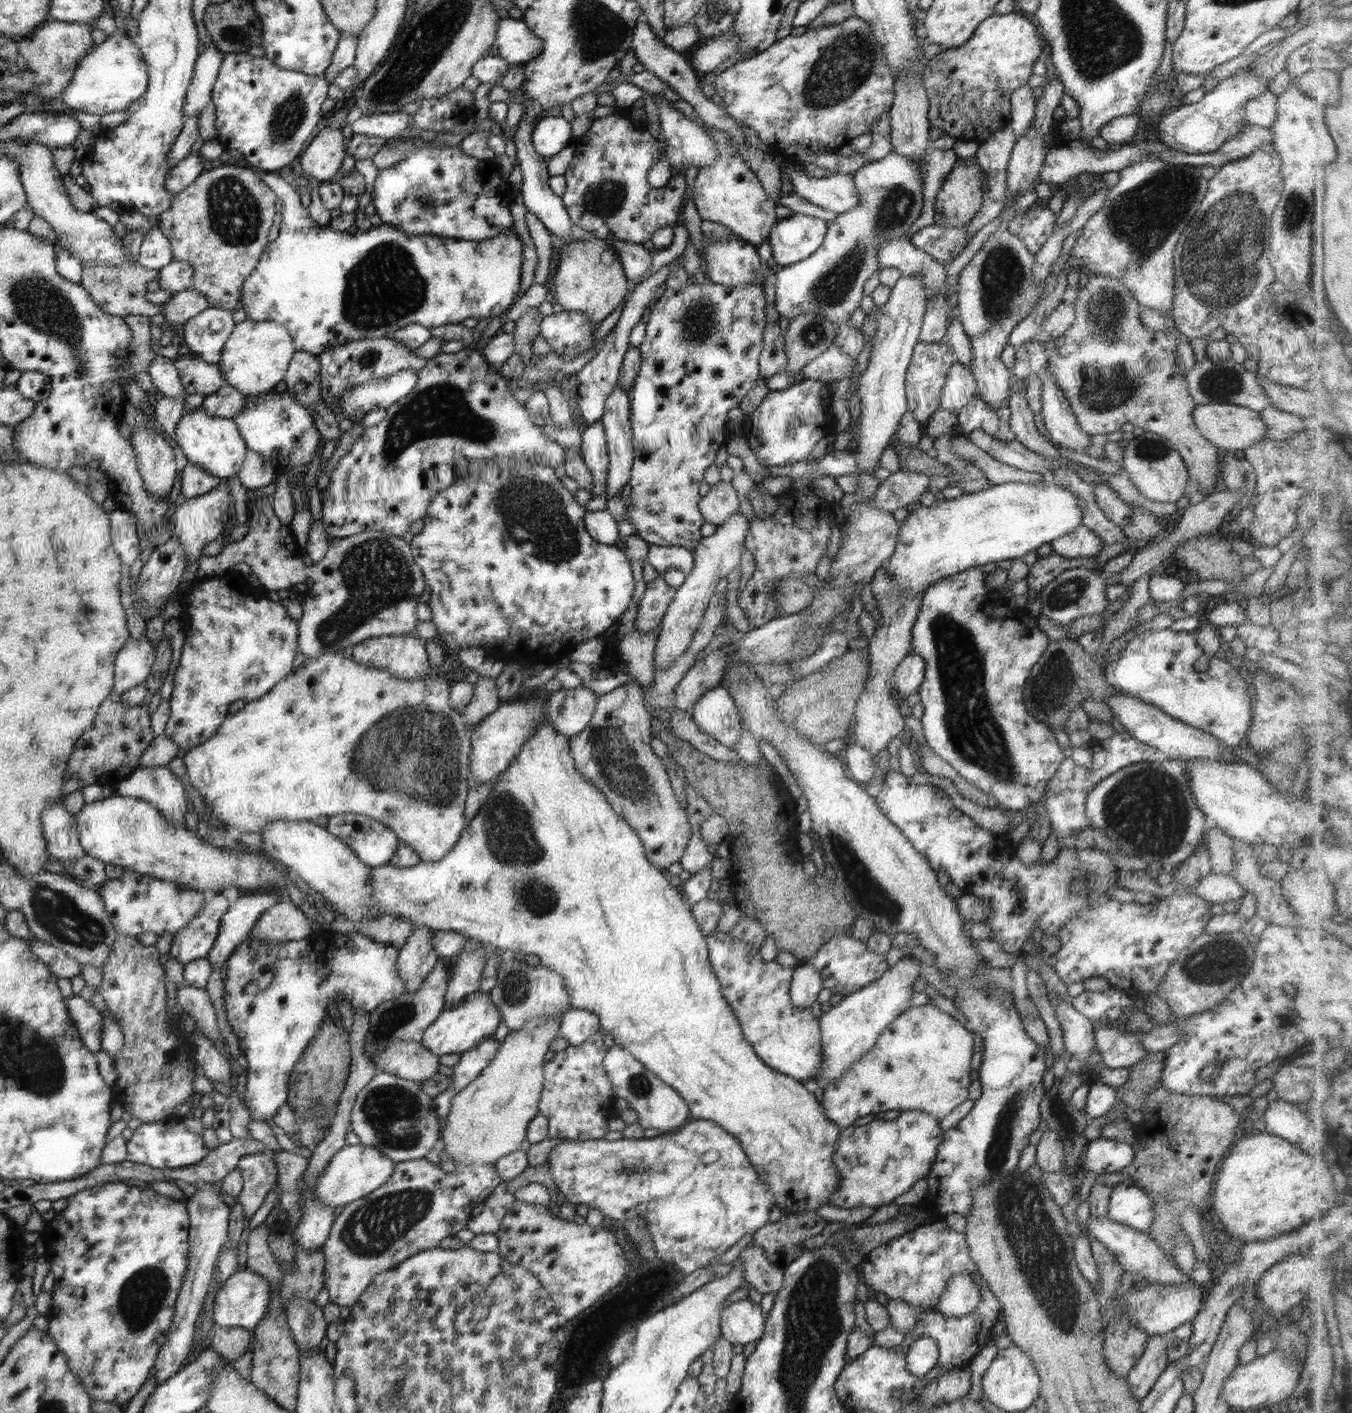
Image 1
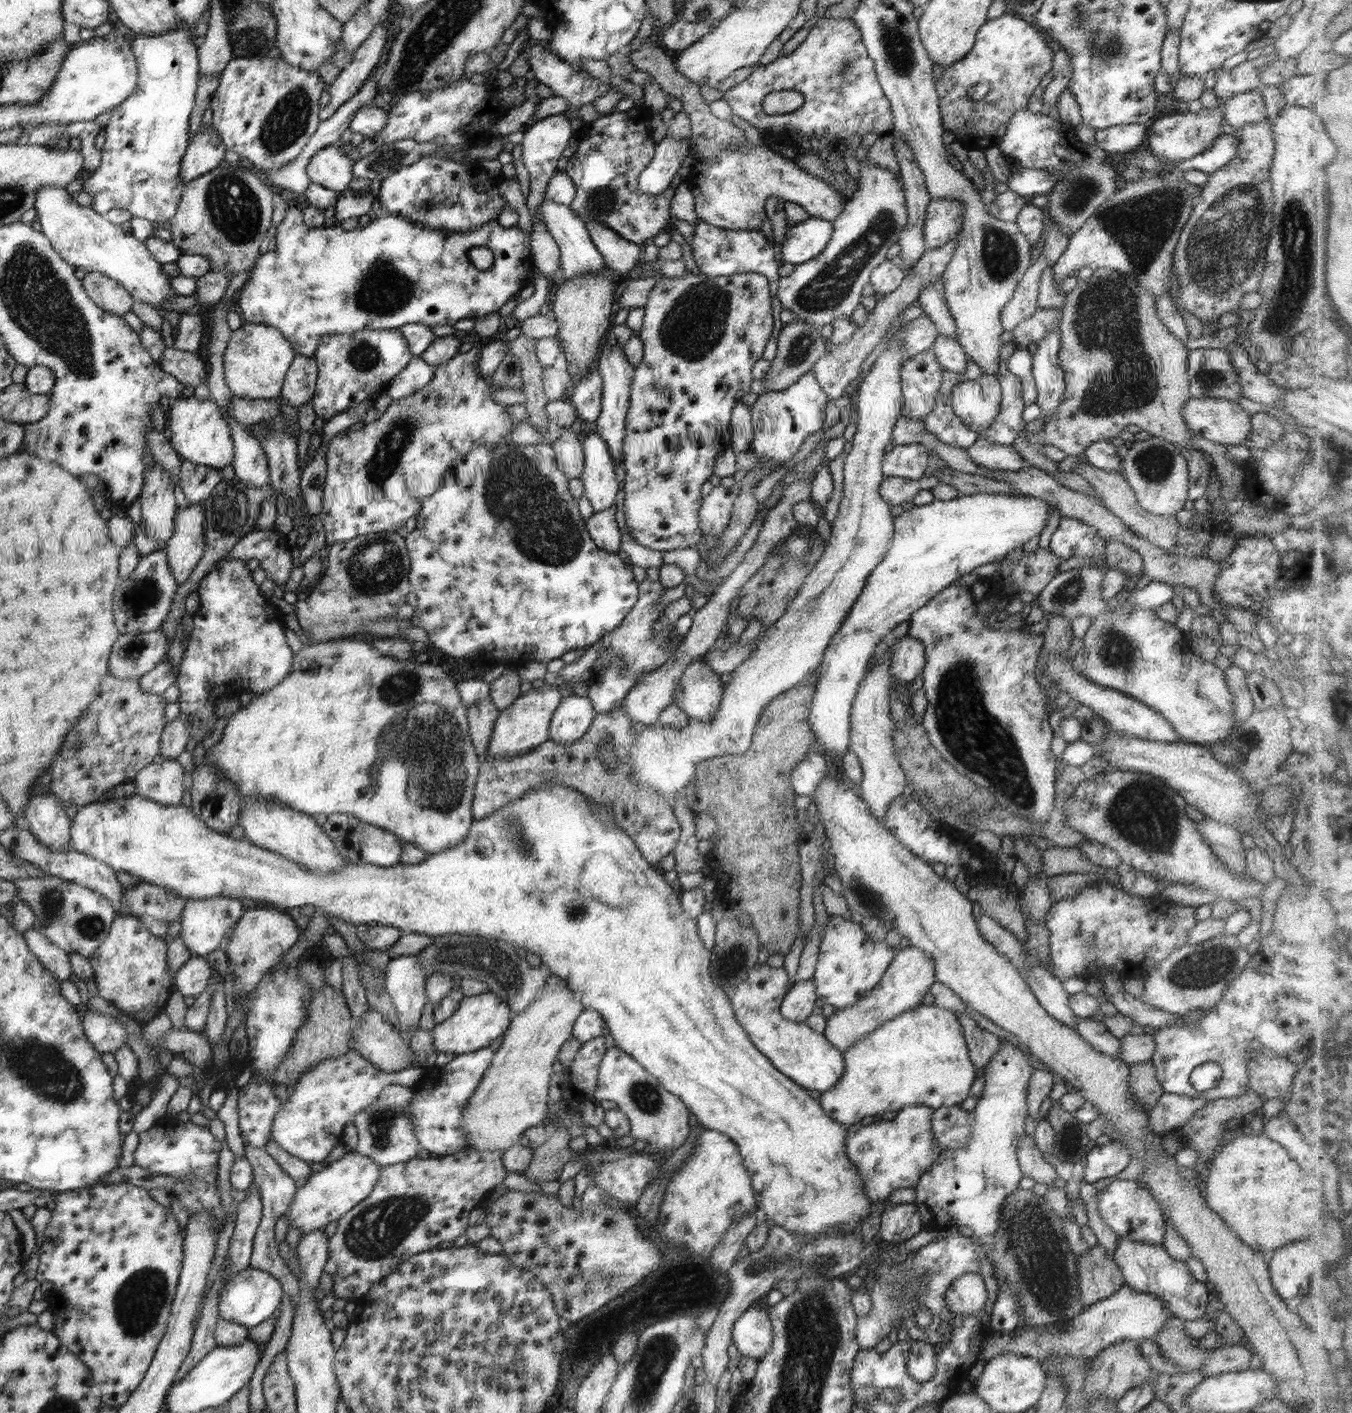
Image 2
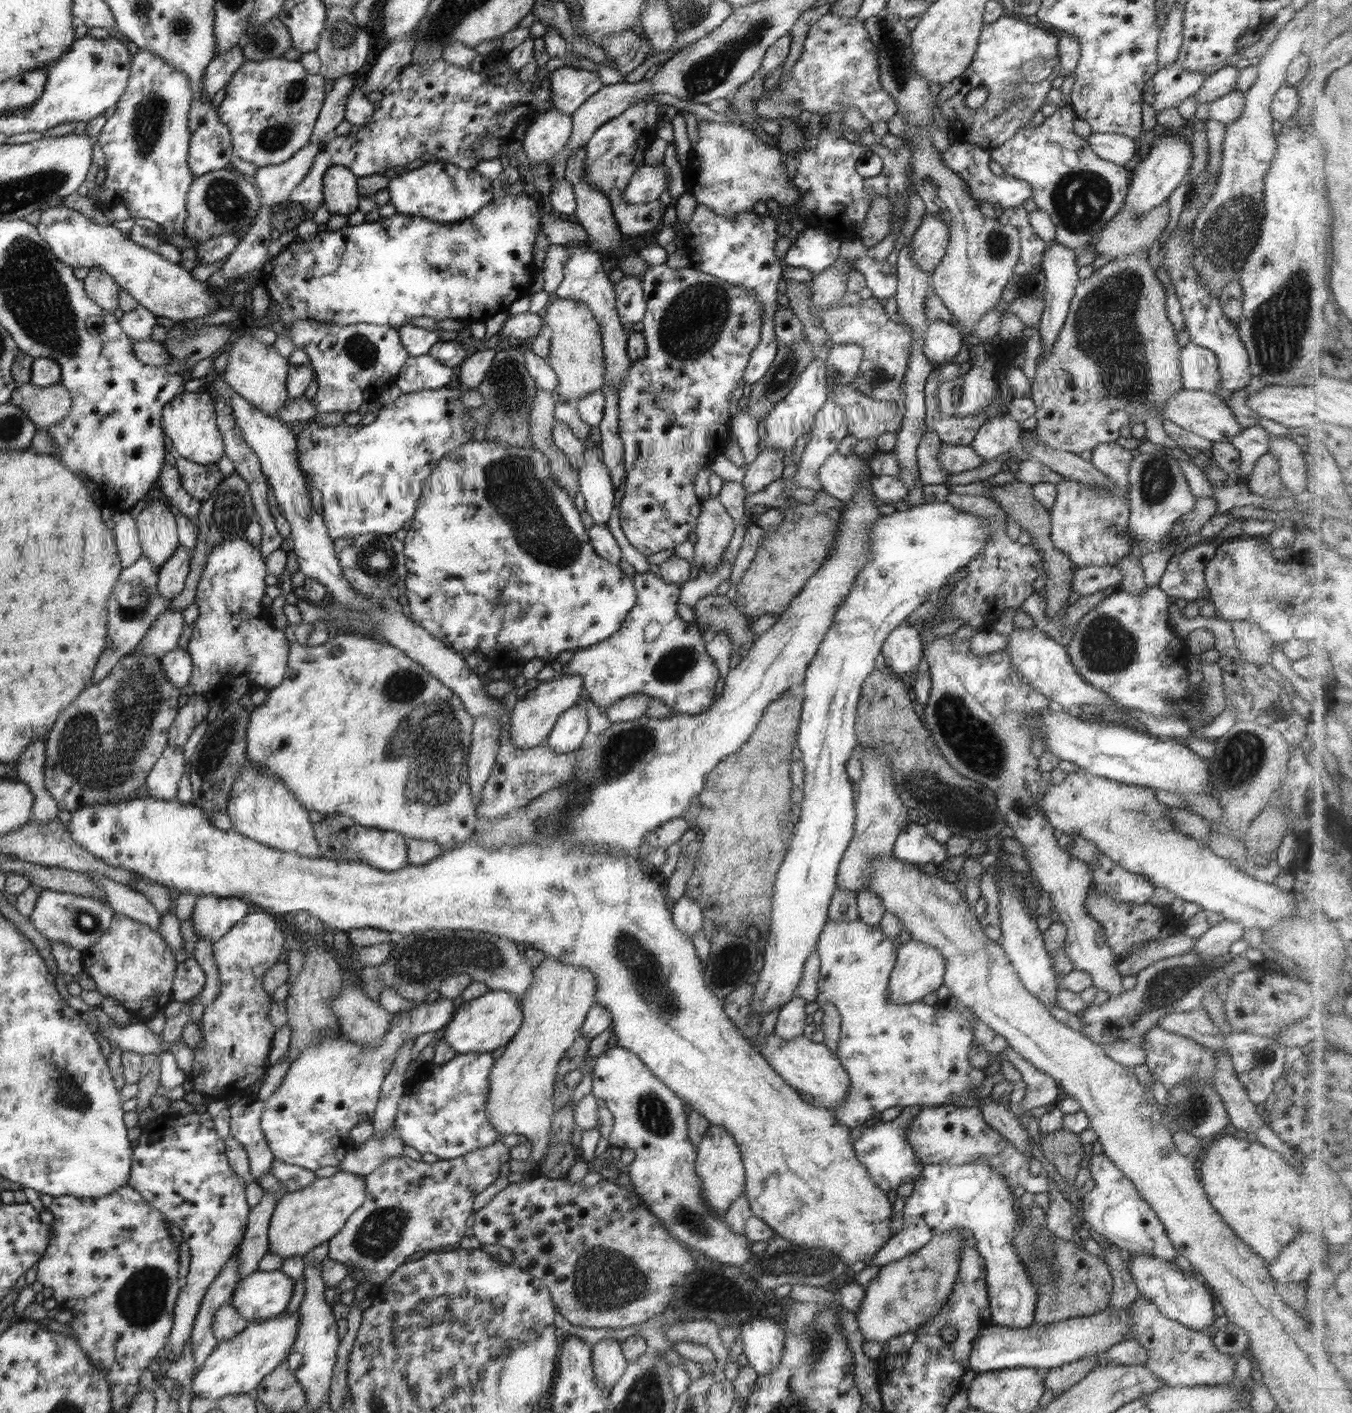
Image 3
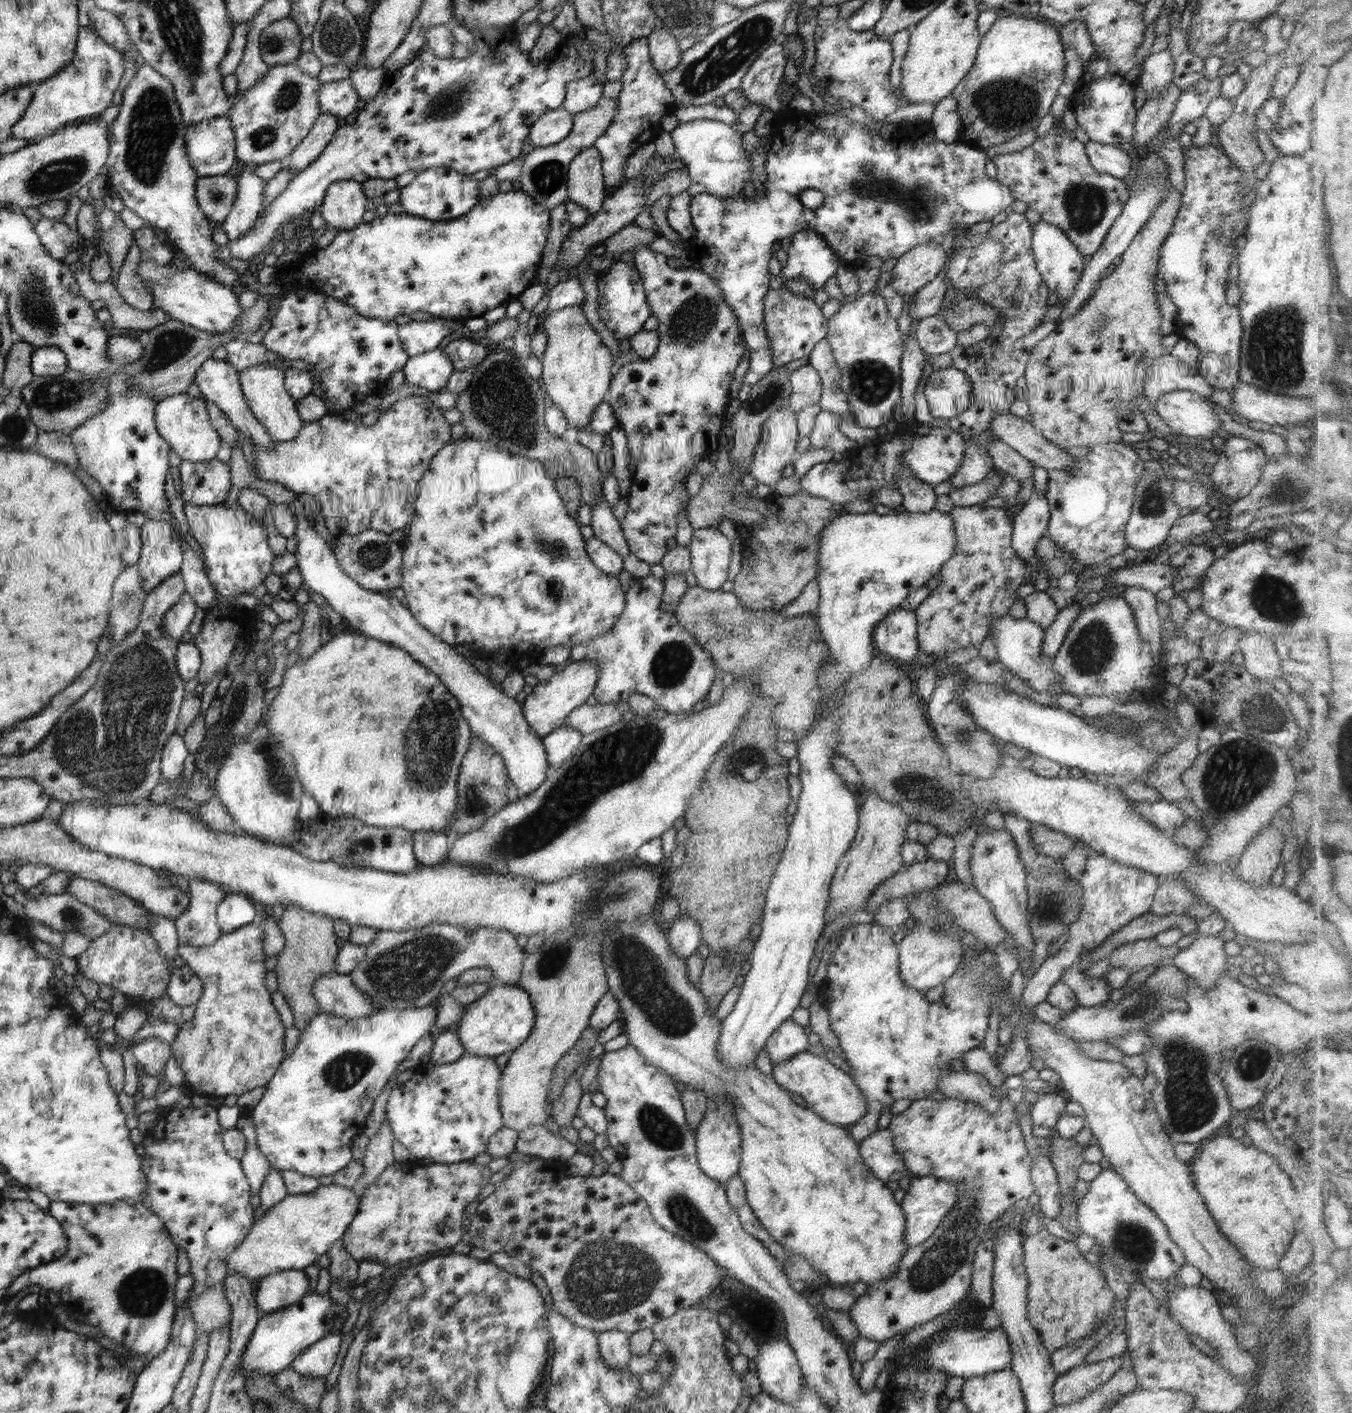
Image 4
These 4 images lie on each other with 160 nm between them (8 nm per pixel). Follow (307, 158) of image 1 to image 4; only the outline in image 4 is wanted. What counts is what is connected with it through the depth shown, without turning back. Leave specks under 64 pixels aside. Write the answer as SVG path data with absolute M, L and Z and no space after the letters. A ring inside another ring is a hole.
M352 180L334 182L329 186L320 206L326 226L343 231L362 224L362 214L368 202L362 187Z

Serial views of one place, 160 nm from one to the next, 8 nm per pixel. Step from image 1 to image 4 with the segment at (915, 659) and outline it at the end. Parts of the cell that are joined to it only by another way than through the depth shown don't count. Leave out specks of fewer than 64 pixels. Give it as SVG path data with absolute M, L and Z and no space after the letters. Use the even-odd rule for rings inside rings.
M906 605L887 614L873 631L875 646L888 661L908 664L918 654L917 618Z

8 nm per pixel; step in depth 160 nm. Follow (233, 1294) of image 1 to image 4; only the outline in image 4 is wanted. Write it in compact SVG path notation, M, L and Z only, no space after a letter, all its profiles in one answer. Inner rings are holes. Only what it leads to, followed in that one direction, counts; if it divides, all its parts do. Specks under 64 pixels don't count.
M280 1271L257 1282L255 1306L262 1312L273 1313L296 1304L309 1292L309 1280L302 1271Z

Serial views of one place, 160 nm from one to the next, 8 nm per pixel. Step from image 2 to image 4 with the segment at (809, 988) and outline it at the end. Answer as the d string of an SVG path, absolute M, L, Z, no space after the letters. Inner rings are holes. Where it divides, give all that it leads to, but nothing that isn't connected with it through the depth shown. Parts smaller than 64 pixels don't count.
M787 1018L766 1041L765 1049L773 1064L787 1061L791 1056L808 1050L808 1037L804 1027Z

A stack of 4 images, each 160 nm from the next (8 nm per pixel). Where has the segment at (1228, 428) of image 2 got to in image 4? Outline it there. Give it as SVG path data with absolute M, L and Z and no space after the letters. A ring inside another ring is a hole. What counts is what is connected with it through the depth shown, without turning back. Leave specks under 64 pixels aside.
M1180 390L1164 394L1154 409L1174 433L1194 438L1212 438L1220 429L1220 422L1210 406L1208 398Z

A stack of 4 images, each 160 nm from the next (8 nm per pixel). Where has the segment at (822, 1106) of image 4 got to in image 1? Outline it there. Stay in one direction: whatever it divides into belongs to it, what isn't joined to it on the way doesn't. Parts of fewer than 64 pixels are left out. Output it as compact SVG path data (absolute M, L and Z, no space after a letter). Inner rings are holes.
M714 931L705 939L709 950L709 964L719 980L722 997L734 1011L743 1037L753 1046L758 1058L761 1058L766 1066L801 1082L815 1077L821 1071L823 1059L819 1018L811 1009L795 1007L792 1004L789 989L794 968L780 965L775 960L765 961L758 950L751 949L747 942L729 936L728 933Z

